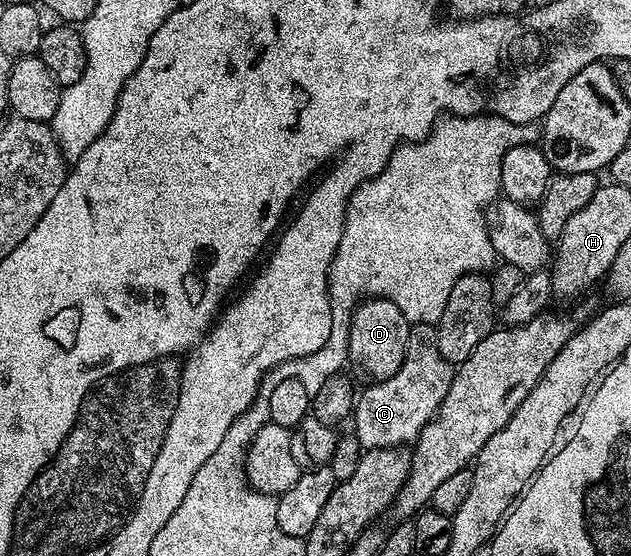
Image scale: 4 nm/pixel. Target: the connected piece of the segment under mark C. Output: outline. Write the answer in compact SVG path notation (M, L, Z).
M412 325L409 332L409 348L405 348L405 360L389 380L370 383L363 395L358 395L354 403L353 421L355 427L353 433L363 450L376 450L377 448L403 448L408 444L414 444L419 438L419 433L434 418L435 413L441 408L441 402L445 400L445 392L449 392L451 375L453 373L452 363L447 362L437 348L437 336L435 326Z

